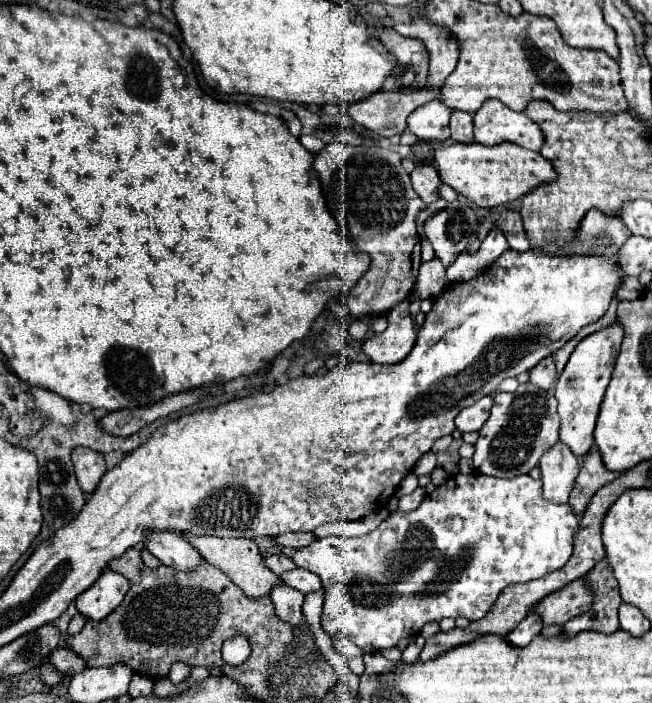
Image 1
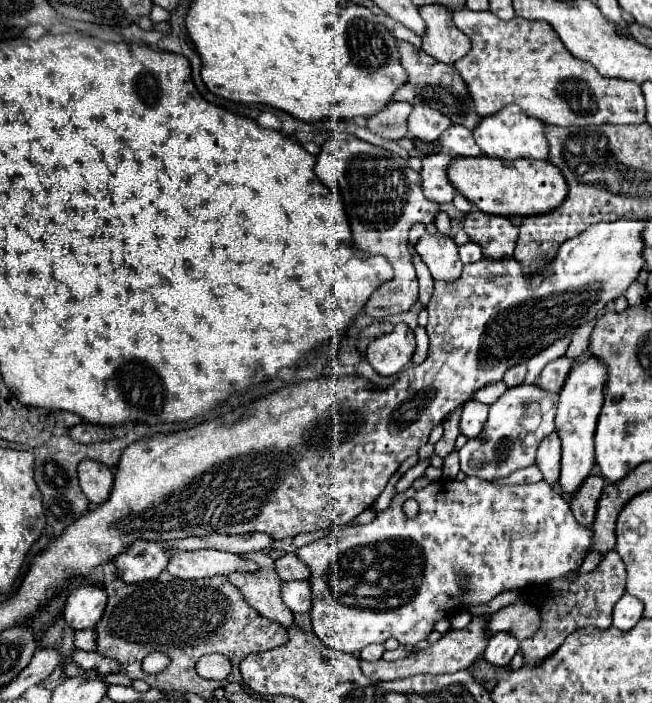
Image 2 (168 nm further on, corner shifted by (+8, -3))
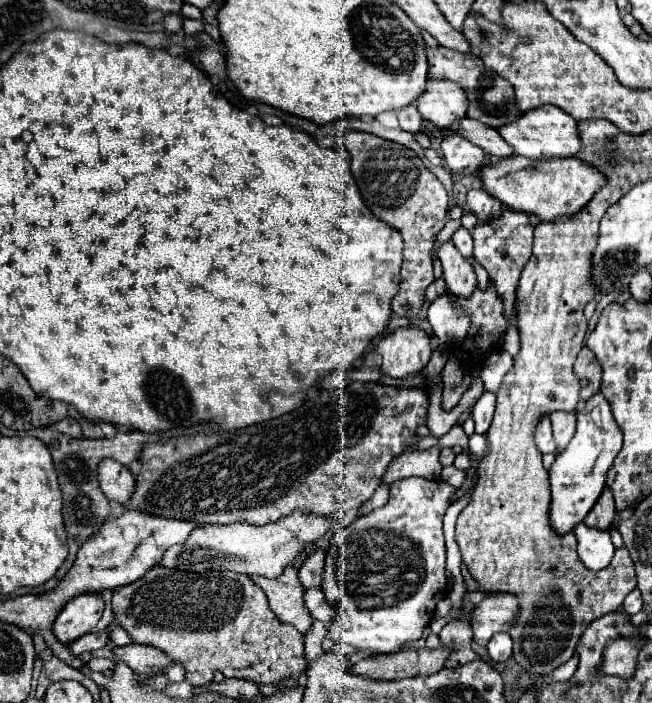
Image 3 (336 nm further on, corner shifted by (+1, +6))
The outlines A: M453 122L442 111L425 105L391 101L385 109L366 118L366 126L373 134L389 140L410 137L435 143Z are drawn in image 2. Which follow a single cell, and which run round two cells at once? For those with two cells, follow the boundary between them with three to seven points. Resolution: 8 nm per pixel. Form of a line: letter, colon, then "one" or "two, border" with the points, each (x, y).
A: two, border (413, 105), (406, 118), (407, 136)

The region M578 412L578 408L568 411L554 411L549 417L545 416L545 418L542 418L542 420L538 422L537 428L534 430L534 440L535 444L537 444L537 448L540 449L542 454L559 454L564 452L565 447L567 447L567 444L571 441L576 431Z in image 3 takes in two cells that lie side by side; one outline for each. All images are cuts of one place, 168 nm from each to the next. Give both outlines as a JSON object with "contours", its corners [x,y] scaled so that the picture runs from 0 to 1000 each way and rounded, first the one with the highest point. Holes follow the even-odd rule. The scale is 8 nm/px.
{"contours":[[[[887,580],[871,585],[857,583],[842,592],[848,623],[854,632],[853,646],[865,643],[867,636],[876,627],[883,613],[887,586]]],[[[840,592],[825,600],[824,609],[819,612],[819,626],[831,646],[854,643],[854,632],[848,623],[847,606]]]]}

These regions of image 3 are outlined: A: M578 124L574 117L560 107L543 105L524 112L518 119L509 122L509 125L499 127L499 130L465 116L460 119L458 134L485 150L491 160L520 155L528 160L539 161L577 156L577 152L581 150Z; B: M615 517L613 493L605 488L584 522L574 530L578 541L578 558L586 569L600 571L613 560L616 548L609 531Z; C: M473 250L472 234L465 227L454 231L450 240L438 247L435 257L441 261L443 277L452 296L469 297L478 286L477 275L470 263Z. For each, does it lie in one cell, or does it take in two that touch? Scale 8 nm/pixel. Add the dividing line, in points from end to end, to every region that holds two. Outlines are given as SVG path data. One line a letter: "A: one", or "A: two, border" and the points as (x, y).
A: two, border (498, 130), (498, 133), (514, 154)
B: two, border (584, 521), (588, 526), (609, 530)
C: two, border (450, 240), (454, 247), (469, 260)

